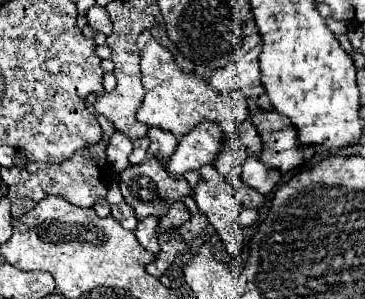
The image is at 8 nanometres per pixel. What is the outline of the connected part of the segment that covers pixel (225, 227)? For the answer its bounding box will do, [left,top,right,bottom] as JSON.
[194,164,244,256]

